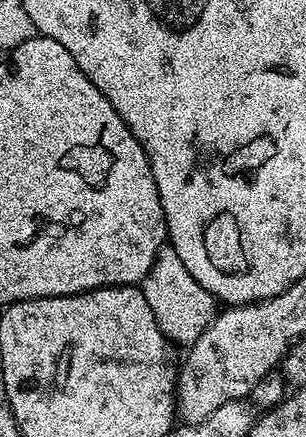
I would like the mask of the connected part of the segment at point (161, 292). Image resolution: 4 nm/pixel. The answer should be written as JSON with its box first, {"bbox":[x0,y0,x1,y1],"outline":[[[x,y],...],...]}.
{"bbox":[140,249,213,345],"outline":[[[163,249],[157,254],[157,260],[153,262],[153,268],[140,284],[140,289],[147,297],[147,305],[151,305],[151,313],[155,313],[159,329],[172,344],[191,345],[213,324],[213,295],[207,293],[207,289],[203,289],[203,285],[199,285],[199,281],[195,281],[191,273],[187,273],[183,261],[179,261],[179,253],[171,249]]]}

